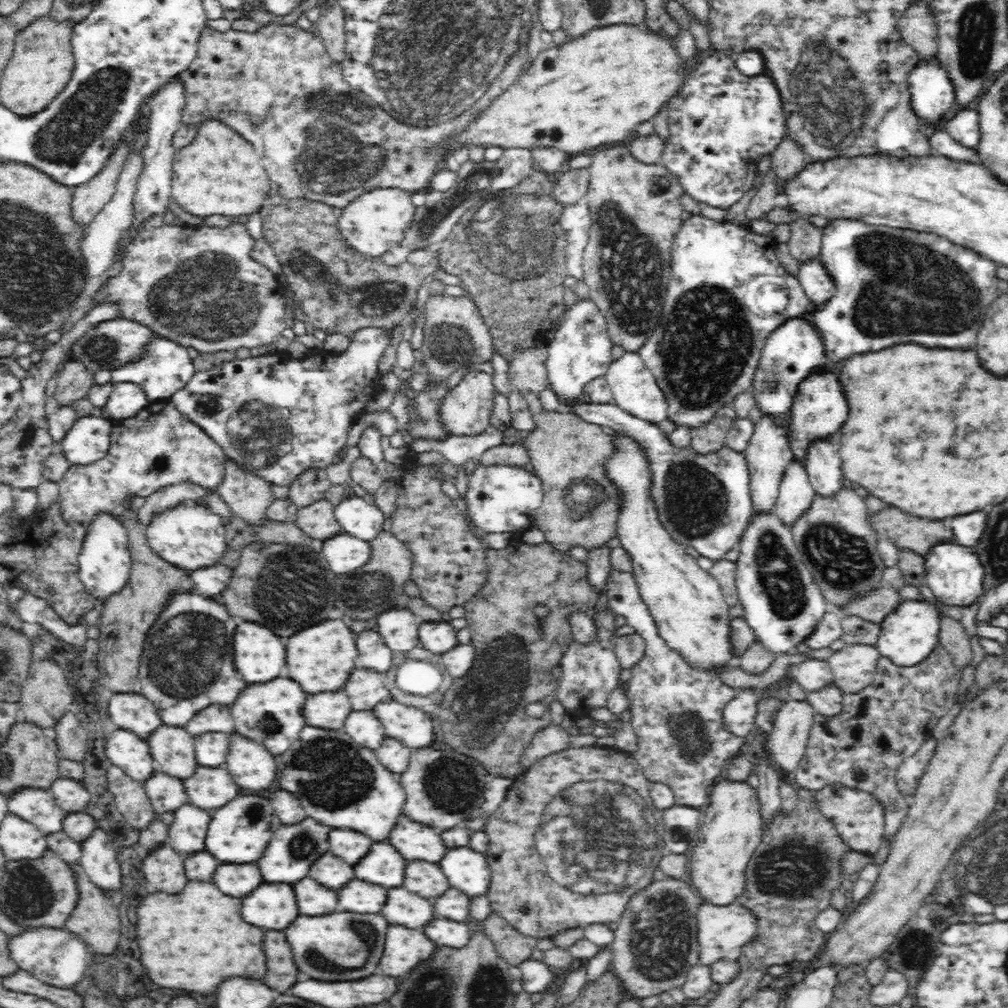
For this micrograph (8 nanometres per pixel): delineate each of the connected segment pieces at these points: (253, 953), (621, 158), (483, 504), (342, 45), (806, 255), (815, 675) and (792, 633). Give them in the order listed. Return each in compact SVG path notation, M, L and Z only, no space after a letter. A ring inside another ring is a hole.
M188 882L182 894L170 896L170 894L154 894L144 900L144 904L138 910L140 916L140 930L138 940L144 952L144 962L148 964L148 970L152 978L162 986L172 988L184 988L184 990L196 990L196 992L216 992L222 982L234 976L254 978L260 980L268 972L268 956L262 950L264 932L258 926L248 924L242 918L242 898L232 898L214 882Z
M615 144L612 148L608 148L607 151L598 152L594 155L593 164L589 167L591 171L591 180L589 190L585 201L589 205L591 211L591 228L589 230L589 237L584 250L582 250L582 266L584 273L584 283L590 287L589 298L597 309L604 317L607 335L613 344L620 345L626 351L636 351L640 348L649 337L650 332L654 330L658 318L660 318L660 312L662 312L662 304L664 304L664 294L666 294L668 280L671 278L668 272L669 264L671 261L671 255L668 254L671 249L671 240L673 234L680 230L682 226L681 215L683 208L680 203L680 197L684 193L684 189L681 187L681 183L674 177L663 165L648 165L642 162L636 161L624 147Z
M478 459L468 474L464 492L466 516L474 528L487 534L516 533L517 530L530 528L530 520L537 513L542 500L541 480L525 467L498 462L484 463Z
M337 4L332 8L323 8L314 23L313 31L324 43L326 52L334 62L346 58L345 16Z
M802 219L793 220L792 234L787 244L790 254L801 263L817 260L821 249L821 229Z
M806 660L794 666L792 677L805 693L820 693L835 685L830 666L822 660Z
M773 513L766 517L753 517L742 538L742 556L737 560L736 586L738 602L744 609L744 618L754 630L757 641L776 655L795 652L798 644L805 643L816 630L816 626L819 626L824 613L837 610L822 598L819 587L814 584L813 577L801 560L799 548L792 536L791 527L785 527Z

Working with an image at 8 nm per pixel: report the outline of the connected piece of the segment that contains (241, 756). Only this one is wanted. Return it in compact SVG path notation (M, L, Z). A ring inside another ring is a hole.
M233 734L228 772L244 790L266 790L278 776L276 756L262 744Z

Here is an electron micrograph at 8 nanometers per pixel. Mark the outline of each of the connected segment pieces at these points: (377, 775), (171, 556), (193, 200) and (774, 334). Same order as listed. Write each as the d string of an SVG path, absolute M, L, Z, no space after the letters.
M306 725L292 748L278 756L278 764L284 764L280 770L282 788L294 792L308 816L314 816L318 822L324 822L334 828L348 828L360 834L366 834L374 842L382 842L390 838L396 822L402 816L402 808L406 804L406 789L400 784L400 773L388 770L379 762L374 749L360 746L352 740L346 731L322 730L312 725Z
M178 504L162 512L146 527L145 536L148 544L158 556L166 562L184 571L212 568L224 558L228 548L227 530L221 517L209 509L200 506Z
M207 120L200 125L200 132L196 135L196 139L175 153L171 198L178 203L182 213L189 213L196 217L248 217L259 213L258 210L266 204L271 186L268 178L268 172L264 170L264 166L260 162L260 154L256 154L254 146L248 140L244 140L240 134L218 120Z
M804 317L787 320L774 329L762 345L762 356L748 388L754 406L752 416L781 421L790 412L799 386L812 374L825 371L826 358L819 332Z

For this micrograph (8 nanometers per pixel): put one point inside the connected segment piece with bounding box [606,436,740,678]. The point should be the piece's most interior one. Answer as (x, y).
(687, 603)

